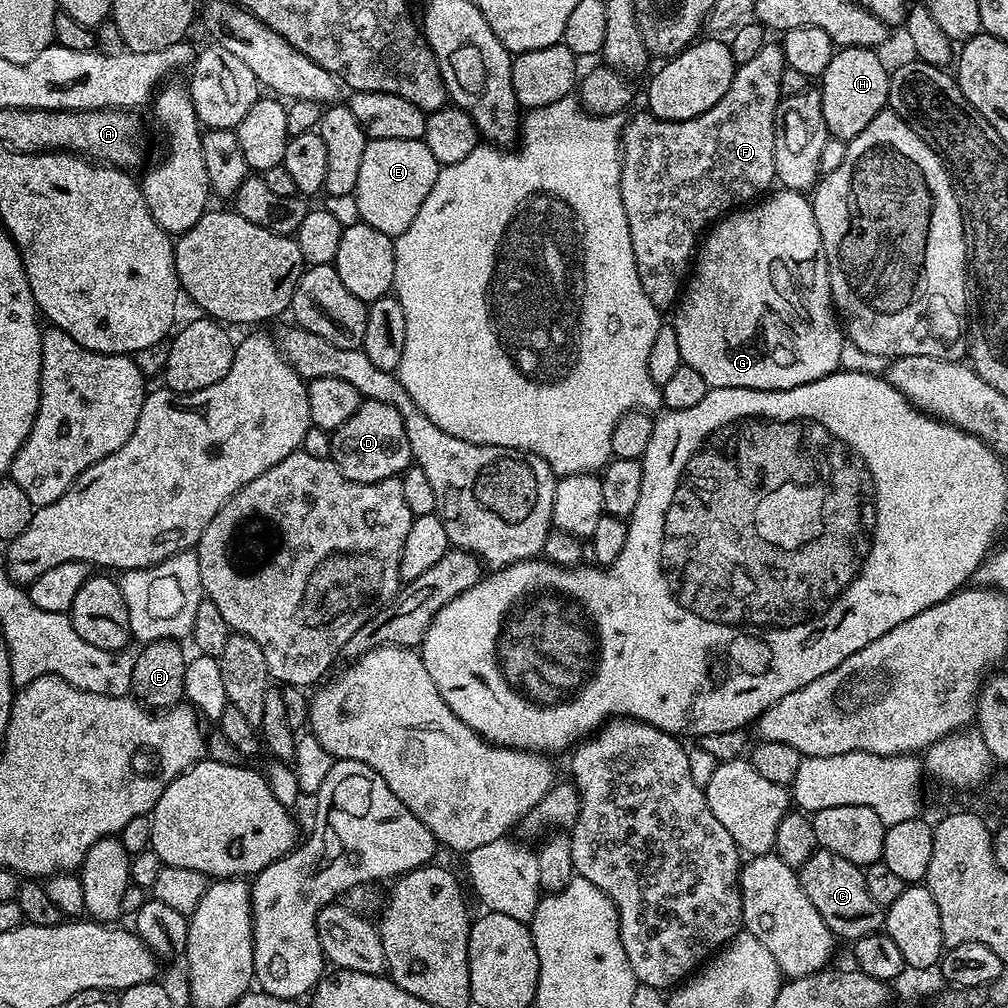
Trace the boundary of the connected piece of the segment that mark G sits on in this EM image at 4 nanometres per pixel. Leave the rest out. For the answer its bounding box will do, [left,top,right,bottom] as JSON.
[670,188,846,390]

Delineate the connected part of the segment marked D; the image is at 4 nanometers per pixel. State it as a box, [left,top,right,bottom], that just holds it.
[331,400,413,482]

